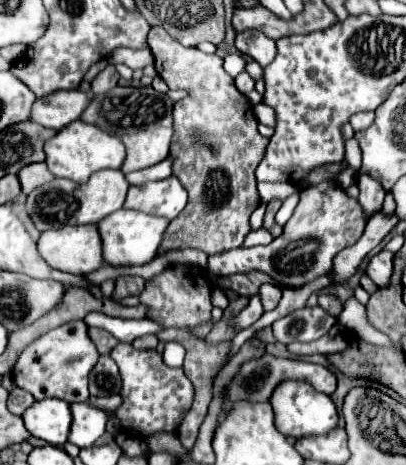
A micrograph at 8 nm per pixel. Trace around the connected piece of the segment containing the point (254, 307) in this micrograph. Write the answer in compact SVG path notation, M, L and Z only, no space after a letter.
M251 295L249 305L239 315L235 315L233 323L237 329L247 329L247 323L255 323L261 317L261 313L263 313L263 307L261 307L259 295Z

